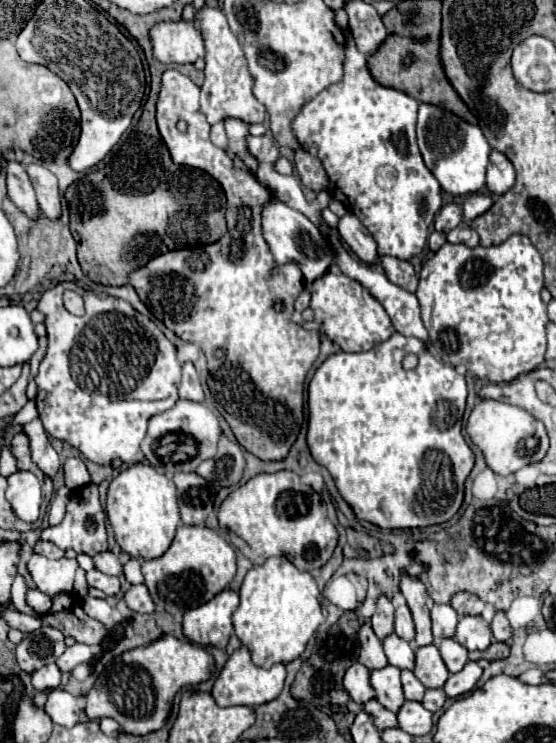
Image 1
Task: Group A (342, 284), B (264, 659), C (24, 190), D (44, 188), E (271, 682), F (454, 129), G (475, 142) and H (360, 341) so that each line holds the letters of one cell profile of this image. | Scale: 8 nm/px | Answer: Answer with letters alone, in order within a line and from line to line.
A H
B
C
D
E
F G

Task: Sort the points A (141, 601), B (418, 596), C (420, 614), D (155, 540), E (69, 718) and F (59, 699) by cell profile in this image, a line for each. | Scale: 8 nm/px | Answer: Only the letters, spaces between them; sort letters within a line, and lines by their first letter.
A
B C
D
E F

